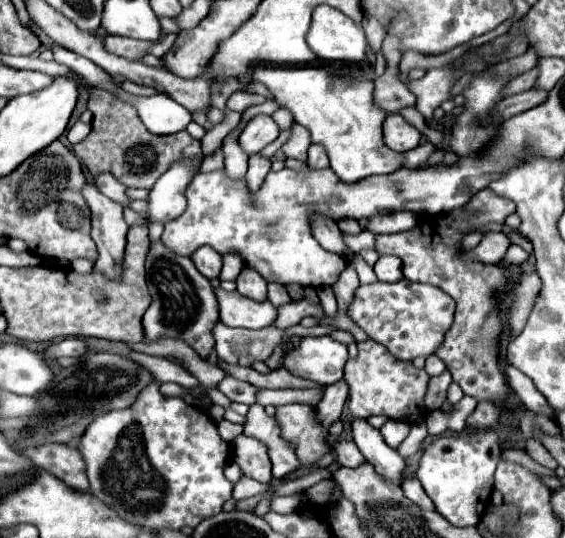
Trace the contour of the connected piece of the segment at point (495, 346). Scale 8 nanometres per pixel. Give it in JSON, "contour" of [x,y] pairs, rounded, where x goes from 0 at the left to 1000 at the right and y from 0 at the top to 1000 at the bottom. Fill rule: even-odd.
{"contour":[[[869,351],[841,359],[830,381],[798,388],[795,396],[773,396],[773,403],[742,403],[738,418],[710,433],[667,437],[664,467],[671,474],[703,474],[713,485],[713,511],[724,522],[759,526],[784,537],[809,563],[805,597],[788,623],[773,664],[784,667],[791,686],[802,693],[802,708],[819,723],[823,734],[844,745],[869,745],[876,753],[897,753],[904,723],[897,701],[883,682],[883,626],[890,619],[887,567],[880,548],[897,541],[901,511],[894,493],[865,493],[837,481],[819,481],[819,441],[865,414],[894,414],[912,396],[904,370],[876,362]]]}

